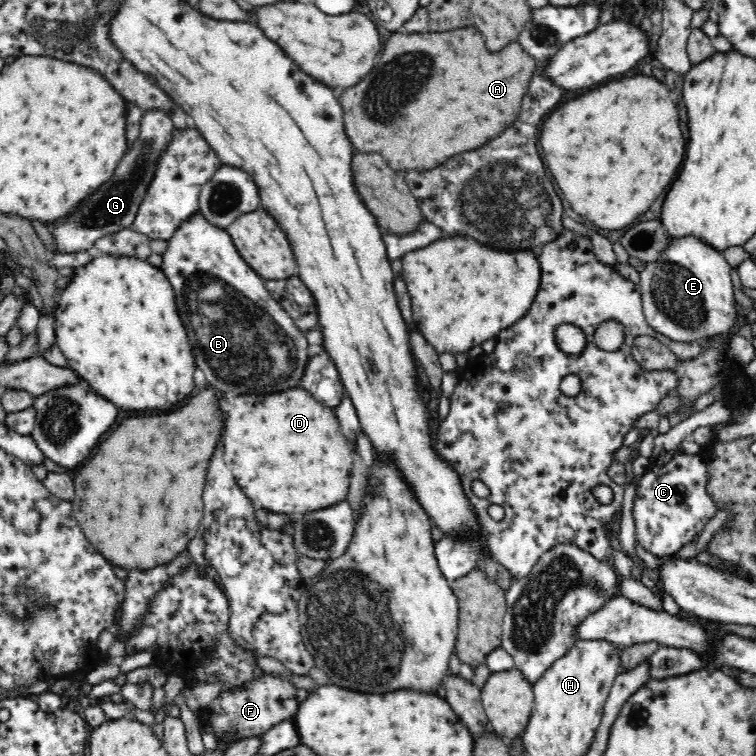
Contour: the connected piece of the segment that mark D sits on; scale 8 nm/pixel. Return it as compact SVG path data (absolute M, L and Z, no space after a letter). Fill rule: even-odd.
M292 386L278 394L236 396L232 400L224 400L220 406L226 412L222 434L222 454L226 466L230 466L238 486L256 508L278 514L304 514L346 500L352 470L352 450L338 428L332 408L316 402L302 386Z

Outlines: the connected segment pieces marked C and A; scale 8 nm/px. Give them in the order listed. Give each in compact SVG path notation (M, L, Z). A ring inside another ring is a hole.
M677 454L668 464L652 466L634 478L636 496L632 515L635 524L635 542L654 556L674 555L718 512L714 498L706 491L708 471L706 463L697 454Z
M475 26L441 33L392 33L384 44L374 68L356 86L344 90L337 97L342 107L346 135L352 147L360 153L378 152L388 166L396 171L422 171L446 162L458 152L480 148L482 144L504 132L518 118L520 102L536 70L536 60L526 54L526 50L522 50L518 42L512 42L494 54L486 48L484 40L483 34ZM418 82L424 82L426 86L420 90ZM434 92L460 92L460 98L456 96L456 100L444 100Z

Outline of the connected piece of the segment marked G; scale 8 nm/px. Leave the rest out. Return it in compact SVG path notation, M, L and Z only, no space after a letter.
M157 110L146 111L140 120L138 138L130 144L132 148L120 160L118 170L114 170L110 180L104 182L102 188L98 188L96 192L88 194L88 198L82 198L80 204L74 206L70 214L66 214L66 218L50 224L53 247L46 247L46 250L50 254L86 252L99 238L131 227L149 184L156 174L158 161L172 142L173 130L172 119L166 113Z

